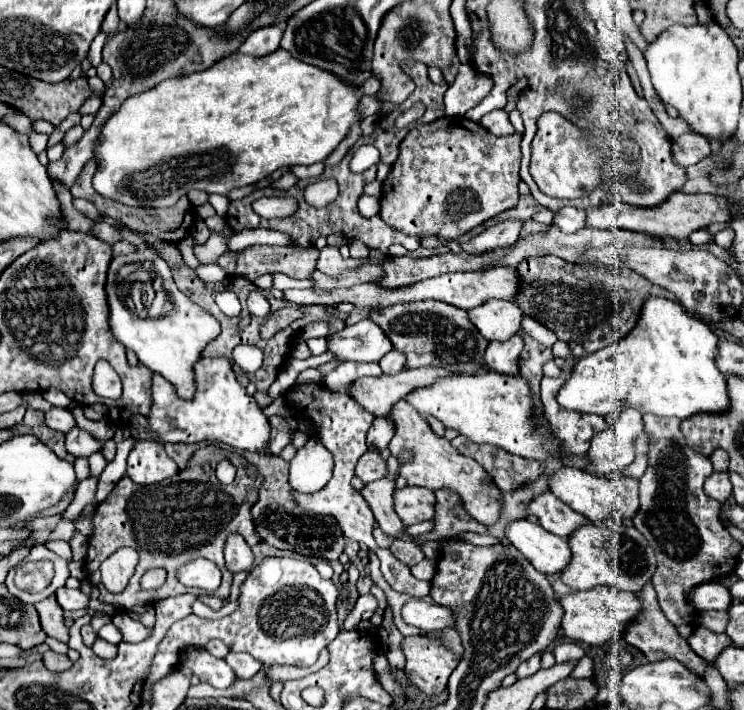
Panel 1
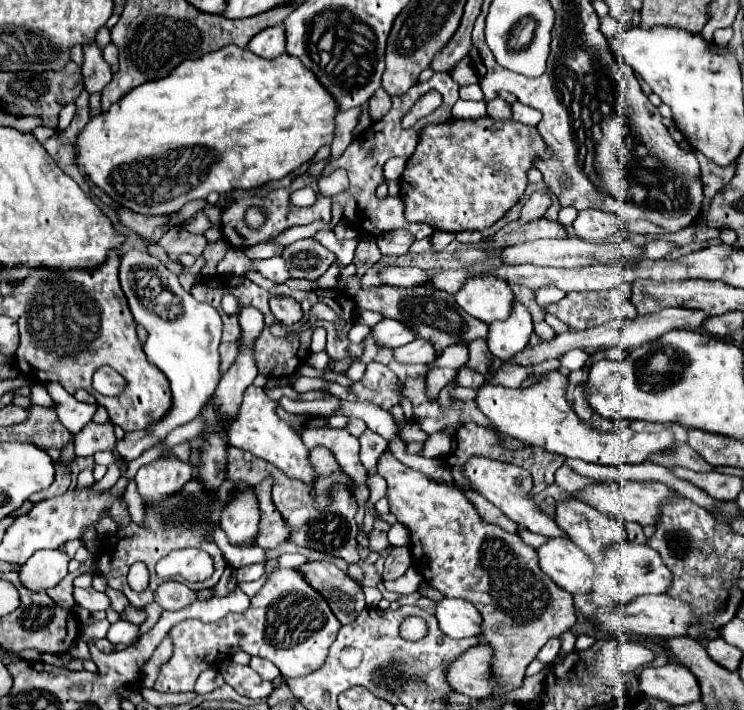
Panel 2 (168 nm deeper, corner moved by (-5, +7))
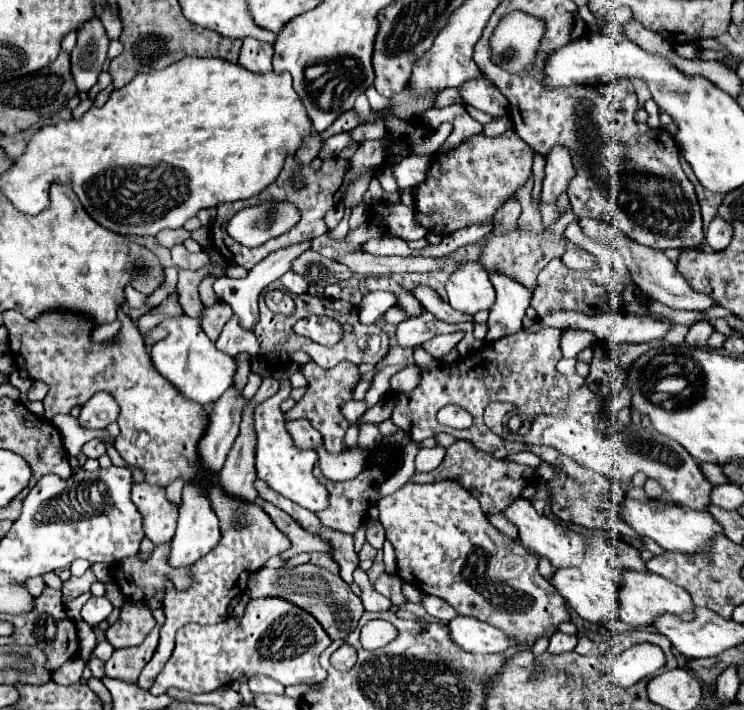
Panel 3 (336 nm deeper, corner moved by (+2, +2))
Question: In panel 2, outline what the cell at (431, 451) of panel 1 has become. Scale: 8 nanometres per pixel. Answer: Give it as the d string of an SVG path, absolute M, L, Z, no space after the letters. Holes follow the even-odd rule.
M473 457L471 463L465 465L465 475L471 481L471 485L475 487L475 491L479 495L483 495L487 501L491 501L495 507L499 507L511 521L523 525L525 529L529 529L531 533L537 533L537 535L567 537L567 533L555 523L555 517L547 515L533 501L533 495L531 495L533 479L531 479L531 473L527 473L527 469L517 467L517 465L509 465L509 463L501 463L501 461L493 461L493 459Z

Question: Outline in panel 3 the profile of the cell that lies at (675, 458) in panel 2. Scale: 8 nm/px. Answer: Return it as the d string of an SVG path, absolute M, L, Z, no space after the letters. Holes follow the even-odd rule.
M702 462L702 464L700 464L700 470L702 470L702 474L708 478L708 482L712 482L712 486L722 484L722 482L728 482L728 478L722 474L722 468L720 468L718 464Z

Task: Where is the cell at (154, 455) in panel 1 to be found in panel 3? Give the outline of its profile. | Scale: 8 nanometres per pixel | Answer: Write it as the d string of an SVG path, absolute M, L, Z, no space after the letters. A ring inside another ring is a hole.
M148 482L132 484L132 502L144 518L144 532L154 544L170 542L176 530L178 506L166 498L166 488Z

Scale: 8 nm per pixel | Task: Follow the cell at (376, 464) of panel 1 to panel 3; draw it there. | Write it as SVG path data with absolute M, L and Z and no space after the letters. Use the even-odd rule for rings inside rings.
M442 480L442 482L432 482L432 484L406 482L406 484L404 484L400 490L396 490L394 494L384 496L376 506L378 506L378 512L380 512L380 522L382 522L384 530L386 530L386 538L392 542L394 552L396 552L398 576L400 576L404 582L408 582L408 584L416 586L418 590L422 590L424 594L434 594L434 596L438 596L438 598L444 598L458 614L470 614L470 616L474 616L474 618L480 618L482 622L488 622L488 624L496 626L498 630L504 630L504 634L510 634L512 642L514 642L516 646L520 646L520 648L530 648L538 638L542 638L542 636L552 636L552 634L558 630L558 626L560 626L562 622L568 622L568 620L570 620L570 614L568 614L568 610L566 610L564 598L550 586L550 582L548 582L546 578L542 578L542 576L538 574L538 560L536 560L536 556L530 554L530 552L528 552L524 546L520 546L516 540L512 540L512 538L504 536L502 532L498 532L498 530L488 522L488 518L486 518L486 514L482 512L478 500L476 500L470 492L466 492L456 480Z

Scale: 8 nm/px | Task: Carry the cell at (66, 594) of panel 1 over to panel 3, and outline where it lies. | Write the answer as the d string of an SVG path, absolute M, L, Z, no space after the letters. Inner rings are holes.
M92 596L82 608L82 620L86 620L90 626L96 626L102 620L106 620L110 612L112 612L112 604L108 602L108 598Z

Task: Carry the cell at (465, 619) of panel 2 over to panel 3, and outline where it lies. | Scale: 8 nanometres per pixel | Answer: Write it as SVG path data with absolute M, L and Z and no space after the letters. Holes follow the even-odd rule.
M456 616L452 622L448 622L450 638L466 652L478 652L478 654L494 654L504 652L508 646L512 646L510 638L496 630L490 624L484 624L472 616Z

